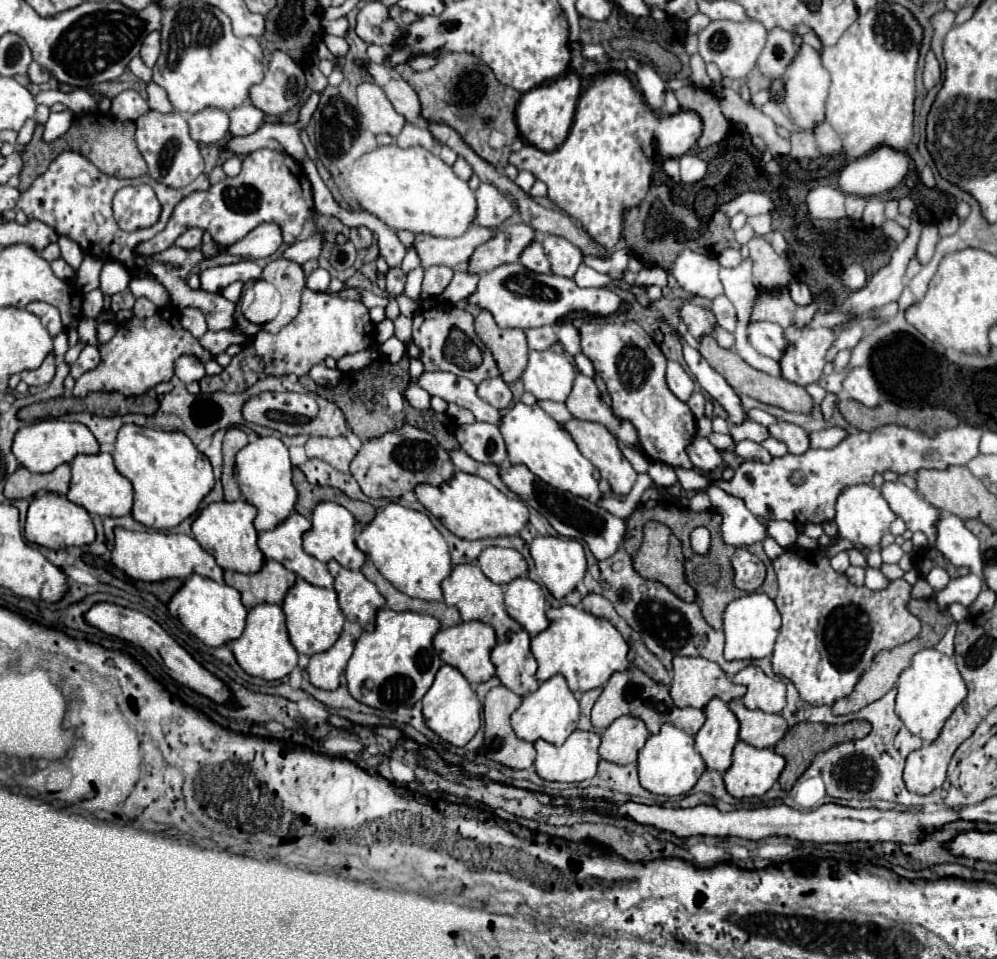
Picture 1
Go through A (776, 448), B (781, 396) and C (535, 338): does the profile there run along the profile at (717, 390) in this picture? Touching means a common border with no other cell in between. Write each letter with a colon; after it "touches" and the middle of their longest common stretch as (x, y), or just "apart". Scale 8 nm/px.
A: apart
B: touches (717, 371)
C: apart

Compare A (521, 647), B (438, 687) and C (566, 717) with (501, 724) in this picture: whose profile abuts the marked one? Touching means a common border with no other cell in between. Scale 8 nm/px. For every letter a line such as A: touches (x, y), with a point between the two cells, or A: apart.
A: touches (510, 689)
B: touches (482, 713)
C: touches (512, 727)

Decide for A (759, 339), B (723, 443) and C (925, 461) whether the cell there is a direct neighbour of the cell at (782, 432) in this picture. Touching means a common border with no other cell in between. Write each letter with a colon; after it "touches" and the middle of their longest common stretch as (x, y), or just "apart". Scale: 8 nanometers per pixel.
A: apart
B: apart
C: touches (798, 454)

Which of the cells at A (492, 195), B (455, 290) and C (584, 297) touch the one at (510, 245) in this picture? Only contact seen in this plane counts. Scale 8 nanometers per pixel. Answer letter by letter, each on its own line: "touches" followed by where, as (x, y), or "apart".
A: touches (505, 222)
B: touches (472, 272)
C: touches (499, 266)

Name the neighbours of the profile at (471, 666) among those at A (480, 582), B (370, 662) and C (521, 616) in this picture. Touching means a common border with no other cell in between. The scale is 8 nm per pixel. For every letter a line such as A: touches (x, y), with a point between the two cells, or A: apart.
A: touches (484, 622)
B: touches (434, 647)
C: apart

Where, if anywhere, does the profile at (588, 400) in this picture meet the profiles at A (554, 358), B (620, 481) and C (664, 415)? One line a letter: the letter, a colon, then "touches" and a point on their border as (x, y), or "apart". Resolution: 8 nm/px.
A: touches (571, 387)
B: touches (596, 422)
C: touches (630, 424)

